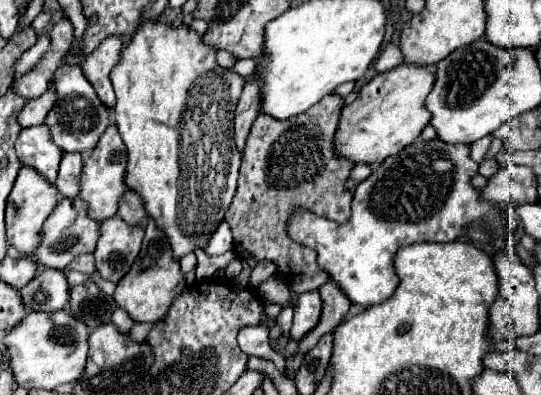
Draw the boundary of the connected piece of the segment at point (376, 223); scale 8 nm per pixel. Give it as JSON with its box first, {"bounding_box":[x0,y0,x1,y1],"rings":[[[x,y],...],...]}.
{"bounding_box":[290,141,512,307],"rings":[[[414,141],[410,147],[402,149],[402,153],[386,159],[382,165],[374,167],[372,175],[358,183],[354,199],[352,199],[352,215],[346,223],[336,223],[324,217],[318,217],[310,211],[298,209],[294,217],[290,219],[290,237],[294,237],[298,243],[314,249],[318,253],[316,261],[322,271],[328,273],[328,277],[344,291],[344,295],[350,299],[350,303],[360,307],[370,307],[376,303],[386,301],[396,285],[398,277],[394,273],[392,257],[394,253],[406,245],[406,243],[418,243],[418,241],[430,241],[430,243],[450,243],[456,241],[462,231],[472,223],[484,223],[492,231],[502,231],[506,227],[512,227],[512,219],[506,219],[498,205],[482,203],[478,191],[470,185],[470,177],[478,173],[478,163],[470,159],[470,145],[442,145],[442,141]]]}

